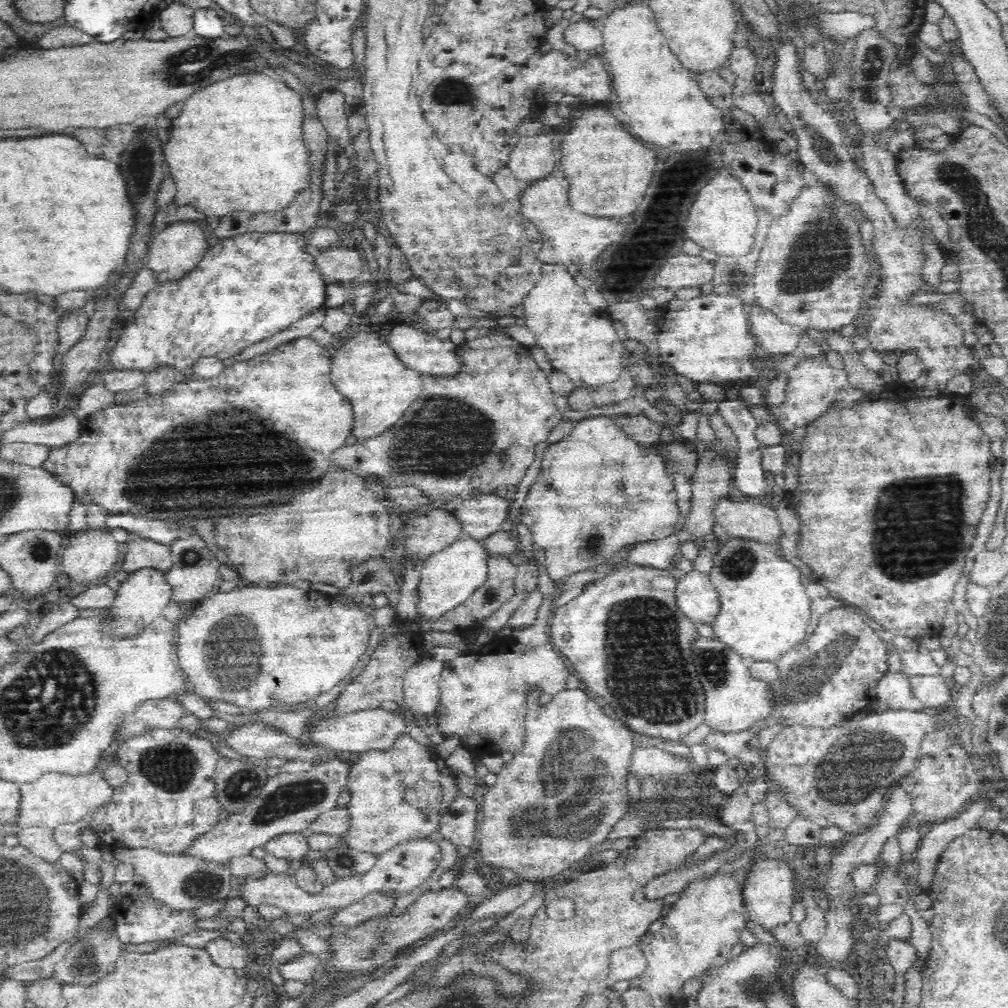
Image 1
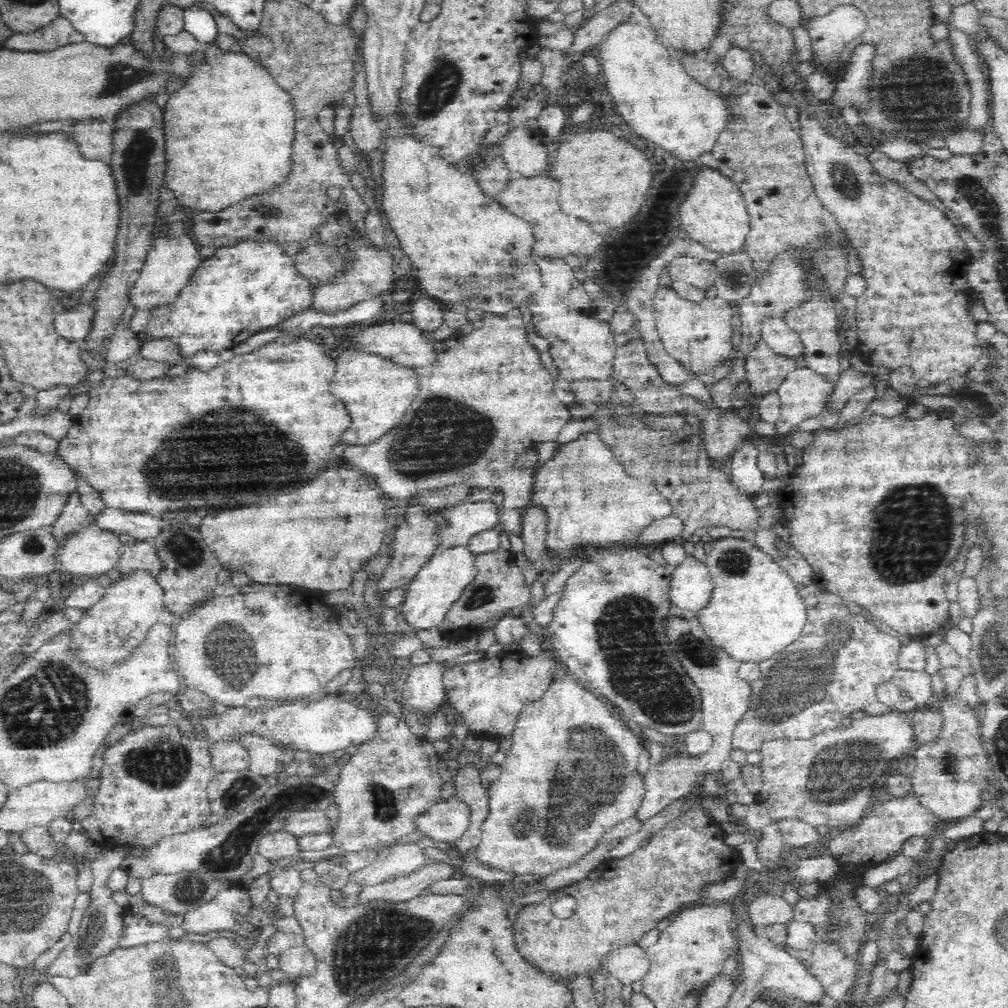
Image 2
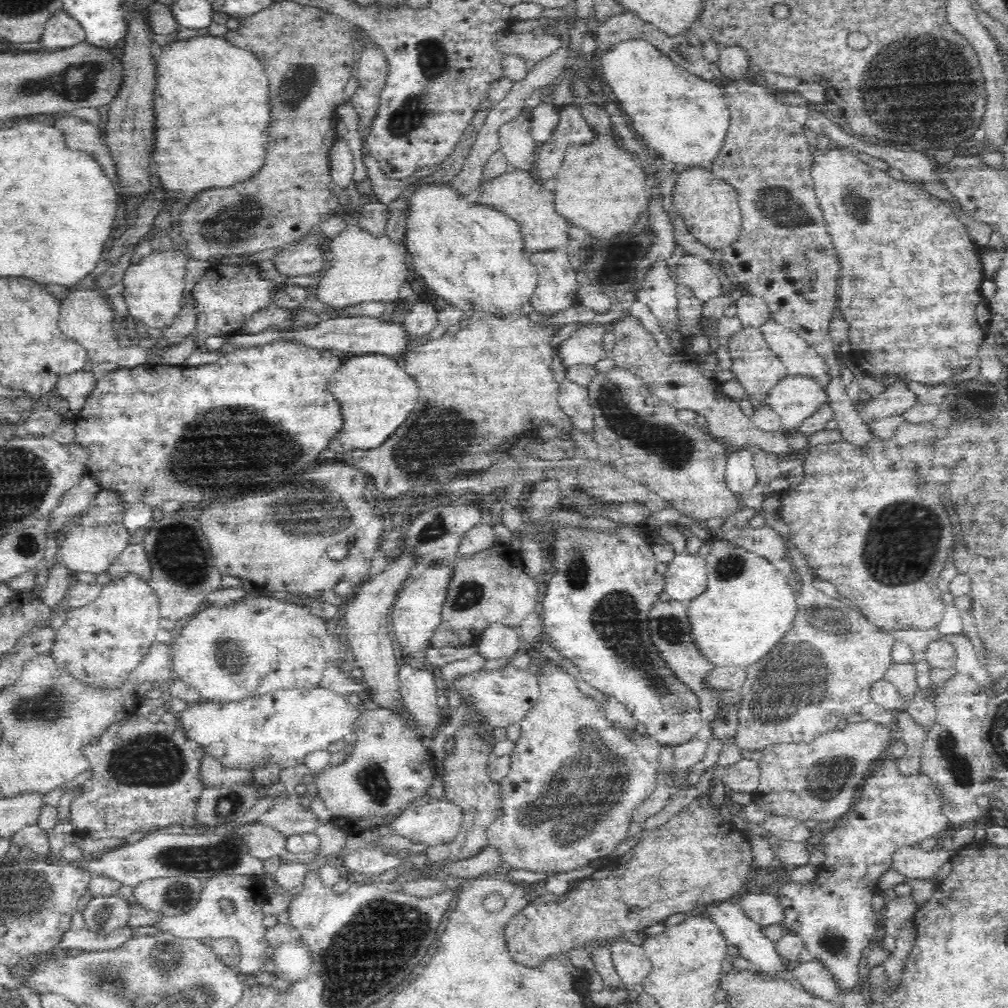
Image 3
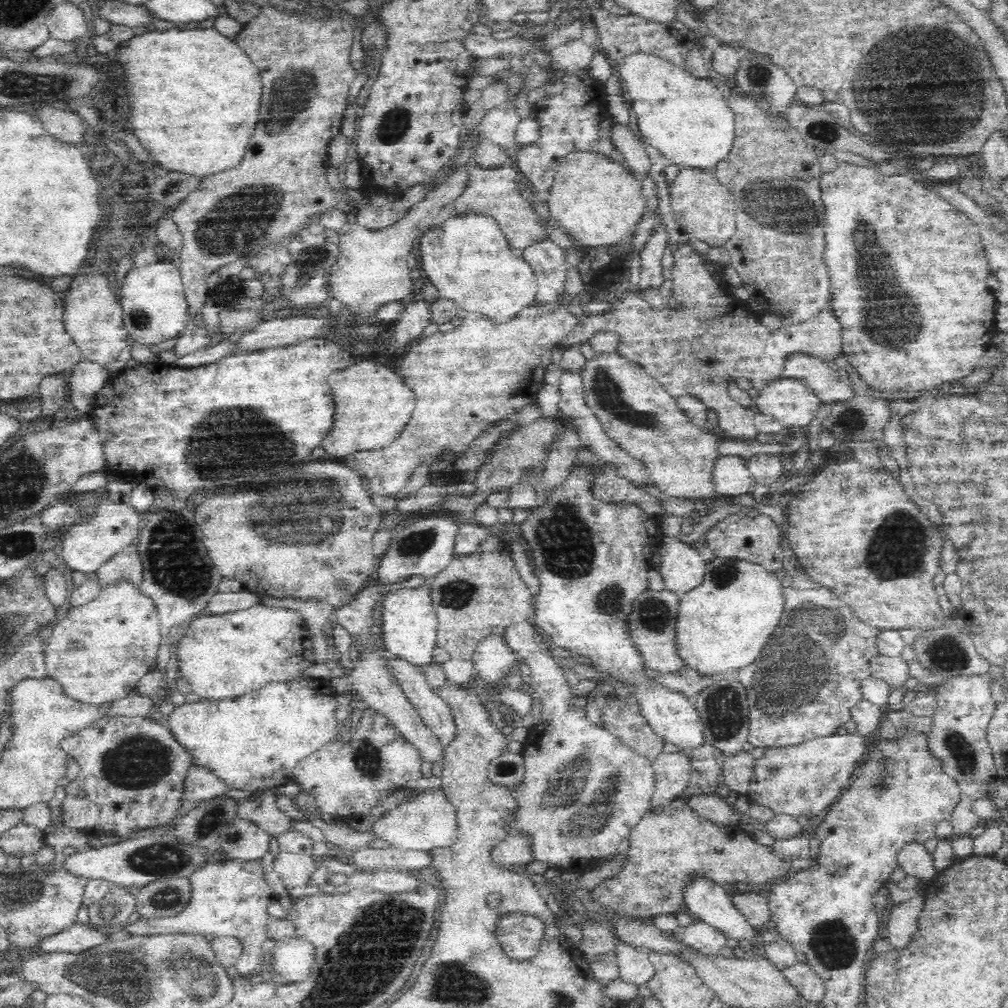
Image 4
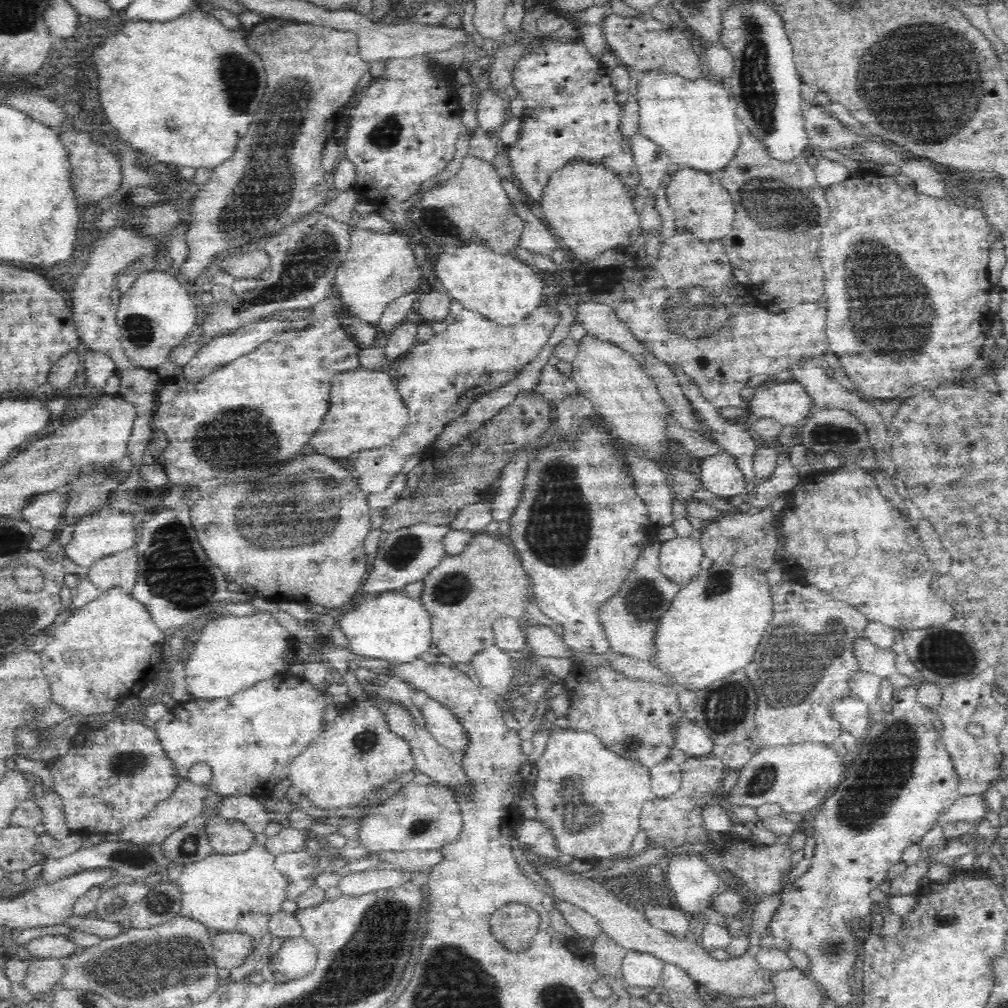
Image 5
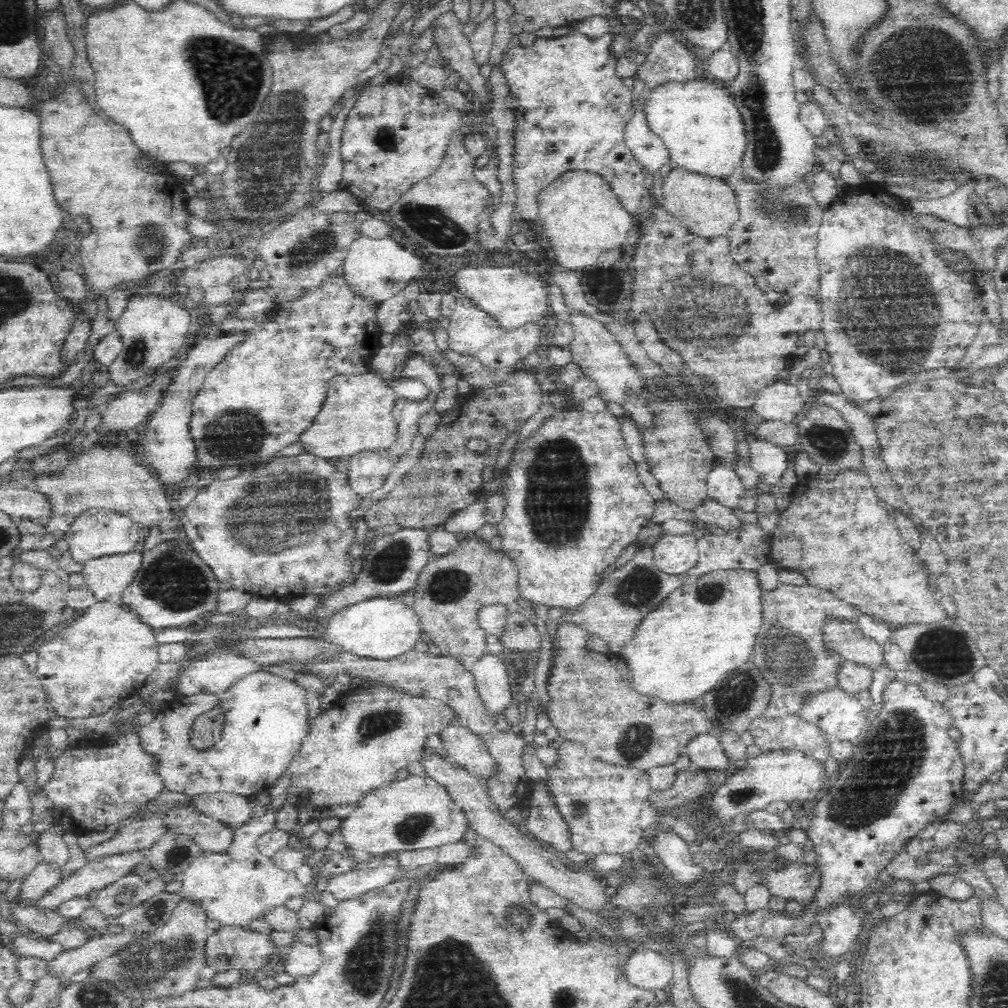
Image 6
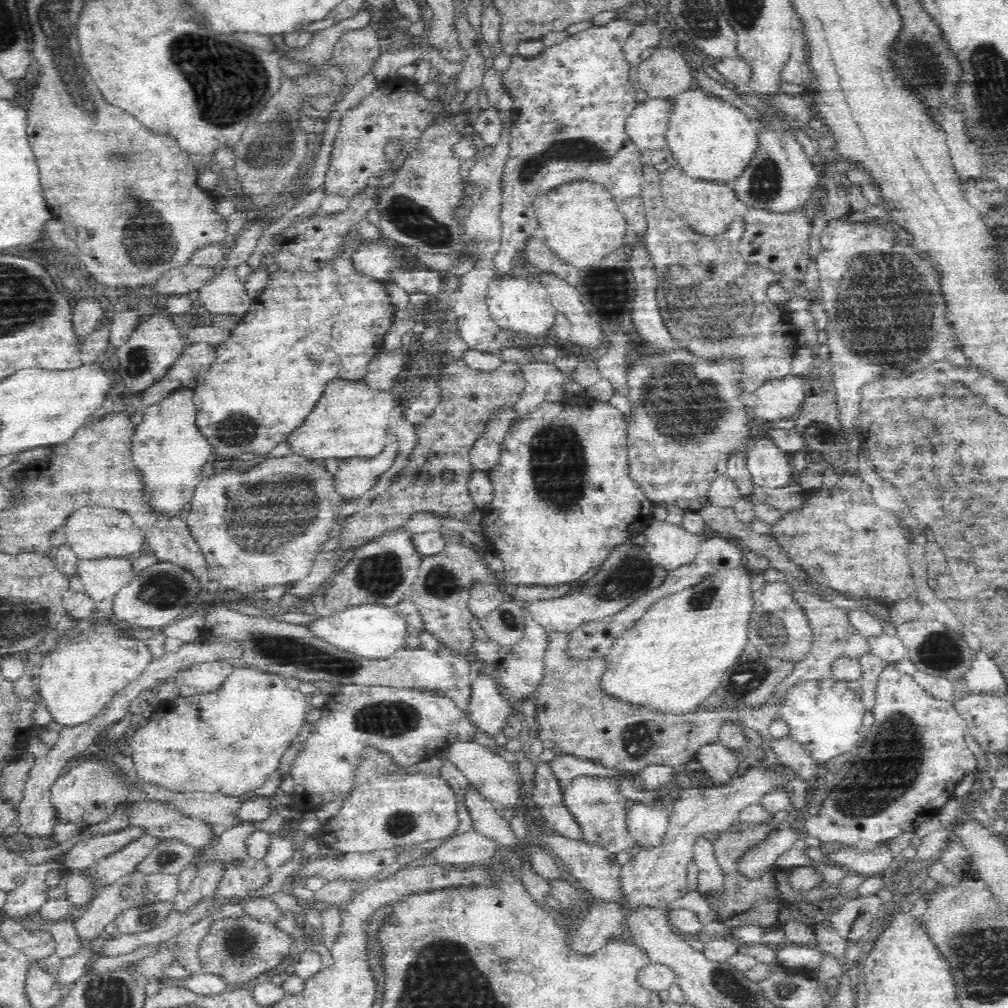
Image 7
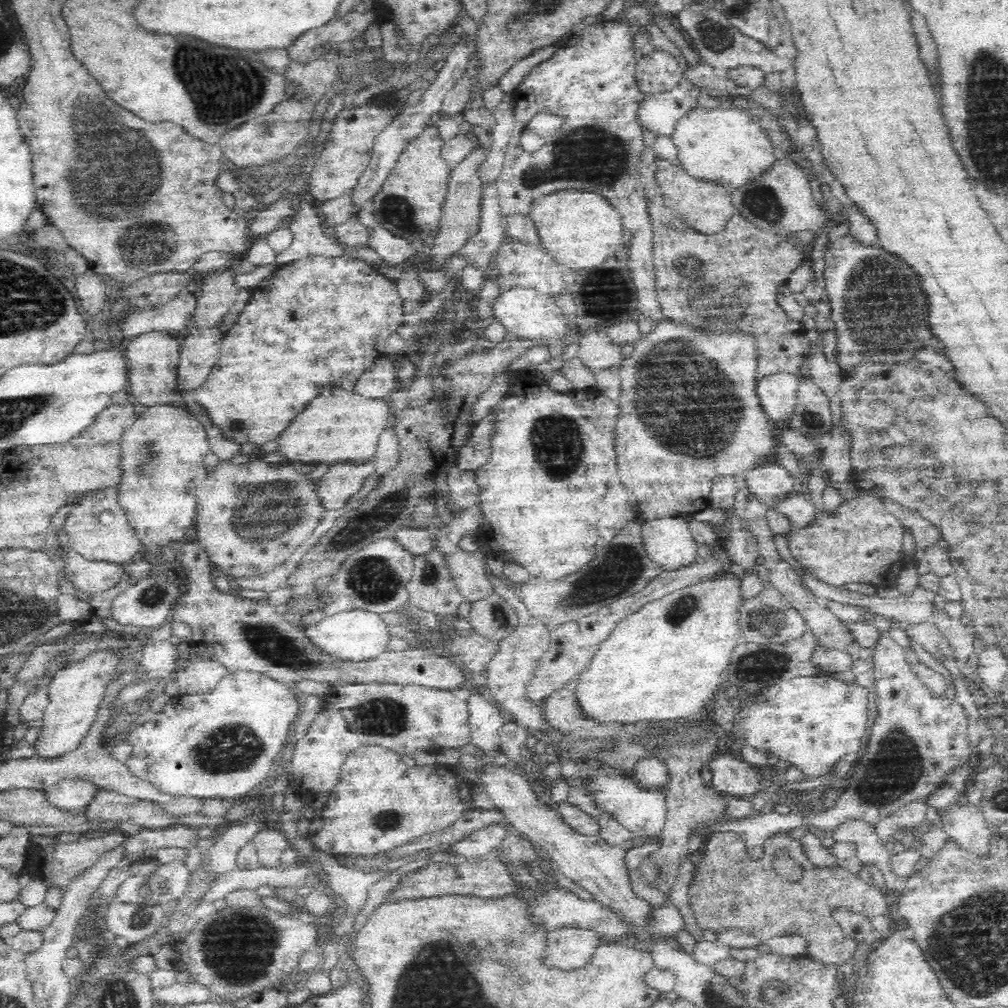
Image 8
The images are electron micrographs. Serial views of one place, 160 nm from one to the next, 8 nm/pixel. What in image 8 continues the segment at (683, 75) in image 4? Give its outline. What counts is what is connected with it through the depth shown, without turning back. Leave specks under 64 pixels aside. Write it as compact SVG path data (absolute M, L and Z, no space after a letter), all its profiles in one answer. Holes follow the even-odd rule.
M696 106L686 116L682 116L678 120L678 124L676 124L676 128L671 135L678 149L677 159L690 176L714 181L730 188L730 192L734 189L746 187L754 180L758 180L768 170L772 170L774 164L776 164L776 146L765 133L765 130L758 126L749 114L735 108L723 106L708 110Z

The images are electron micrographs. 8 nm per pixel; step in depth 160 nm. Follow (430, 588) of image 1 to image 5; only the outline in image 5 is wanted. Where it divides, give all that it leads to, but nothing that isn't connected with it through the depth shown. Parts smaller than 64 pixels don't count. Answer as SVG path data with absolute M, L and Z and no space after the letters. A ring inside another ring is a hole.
M384 592L376 597L369 598L362 602L357 602L356 608L350 612L344 612L340 616L337 626L346 640L349 649L360 656L385 660L392 665L408 662L418 658L423 652L434 650L431 642L431 620L429 612L422 606L420 599L409 597L405 592Z

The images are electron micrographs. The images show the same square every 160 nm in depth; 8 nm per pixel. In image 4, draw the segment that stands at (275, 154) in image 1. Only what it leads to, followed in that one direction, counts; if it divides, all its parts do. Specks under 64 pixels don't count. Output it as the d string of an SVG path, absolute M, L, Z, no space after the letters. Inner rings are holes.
M189 25L184 30L170 28L165 32L160 32L155 28L149 28L147 32L142 32L138 36L134 35L130 40L121 44L115 50L115 60L122 68L122 76L124 80L122 90L124 96L120 96L117 104L117 111L122 114L122 118L128 122L128 126L134 130L134 136L138 136L138 140L142 146L148 150L152 160L156 165L156 170L159 172L176 171L184 172L186 174L198 175L202 178L210 176L214 172L232 168L240 162L246 142L252 136L252 130L258 122L258 110L260 110L260 96L262 96L263 80L259 68L251 61L251 58L245 53L245 50L232 38L228 38L216 30L215 27L211 28L197 28L195 25Z

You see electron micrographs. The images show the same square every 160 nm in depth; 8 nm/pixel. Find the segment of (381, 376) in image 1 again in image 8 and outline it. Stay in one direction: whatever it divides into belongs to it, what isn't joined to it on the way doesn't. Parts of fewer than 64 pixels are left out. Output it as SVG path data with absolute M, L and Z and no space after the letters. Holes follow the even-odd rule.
M340 388L324 390L278 436L275 459L295 466L320 462L328 465L365 464L374 456L380 435L391 421L389 406L384 399L364 400L358 394Z

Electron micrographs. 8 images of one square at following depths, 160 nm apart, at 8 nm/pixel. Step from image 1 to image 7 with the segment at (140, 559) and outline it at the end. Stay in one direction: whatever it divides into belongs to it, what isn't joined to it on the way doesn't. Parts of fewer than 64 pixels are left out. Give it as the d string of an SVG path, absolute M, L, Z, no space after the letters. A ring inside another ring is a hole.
M128 557L79 560L76 568L78 583L84 586L94 602L96 596L113 602L120 588L124 588L135 576L132 559Z

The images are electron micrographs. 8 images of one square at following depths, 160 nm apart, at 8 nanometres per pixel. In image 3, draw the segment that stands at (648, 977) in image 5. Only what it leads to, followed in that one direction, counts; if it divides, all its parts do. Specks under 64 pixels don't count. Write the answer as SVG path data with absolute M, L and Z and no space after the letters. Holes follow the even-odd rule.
M616 939L609 944L612 949L613 964L618 976L621 978L621 983L626 988L633 988L636 983L642 982L651 971L651 961L645 955L641 945L636 943Z

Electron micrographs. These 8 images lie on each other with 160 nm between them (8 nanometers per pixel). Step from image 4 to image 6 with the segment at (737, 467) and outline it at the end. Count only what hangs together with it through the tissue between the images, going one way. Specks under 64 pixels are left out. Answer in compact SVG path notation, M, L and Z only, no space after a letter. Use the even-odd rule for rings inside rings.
M718 460L707 478L707 493L710 498L730 508L736 508L743 492L738 473Z

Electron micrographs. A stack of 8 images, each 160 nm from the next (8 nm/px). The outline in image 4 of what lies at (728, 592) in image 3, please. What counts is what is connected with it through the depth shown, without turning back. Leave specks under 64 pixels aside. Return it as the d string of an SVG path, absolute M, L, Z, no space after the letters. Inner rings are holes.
M714 556L705 564L705 575L701 583L681 594L673 643L683 666L696 670L700 677L714 678L726 676L729 672L739 672L741 668L752 664L760 656L764 644L780 620L784 606L781 588L778 575L768 572L759 564Z

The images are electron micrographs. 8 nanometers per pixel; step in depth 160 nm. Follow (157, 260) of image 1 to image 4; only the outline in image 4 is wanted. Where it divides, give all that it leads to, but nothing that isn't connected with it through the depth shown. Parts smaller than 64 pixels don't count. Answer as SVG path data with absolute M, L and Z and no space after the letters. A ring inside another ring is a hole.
M160 261L142 268L132 268L124 277L120 296L124 329L128 332L129 341L154 346L166 340L177 339L191 326L191 312L180 270L172 263Z

